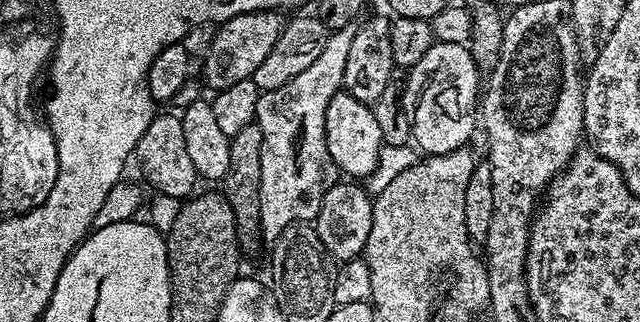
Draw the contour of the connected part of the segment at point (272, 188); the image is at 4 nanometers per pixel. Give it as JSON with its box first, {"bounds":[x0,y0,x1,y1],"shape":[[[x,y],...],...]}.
{"bounds":[255,26,353,239],"shape":[[[353,26],[332,31],[327,48],[323,48],[323,52],[304,72],[299,72],[295,80],[287,80],[283,88],[264,91],[259,100],[255,119],[263,132],[259,216],[261,233],[266,239],[279,237],[289,226],[312,223],[319,212],[319,204],[323,204],[323,196],[339,180],[337,165],[331,160],[331,152],[327,152],[325,143],[325,113],[327,104],[331,104],[333,97],[343,87],[343,68],[347,68],[347,52],[351,48],[353,32]]]}

